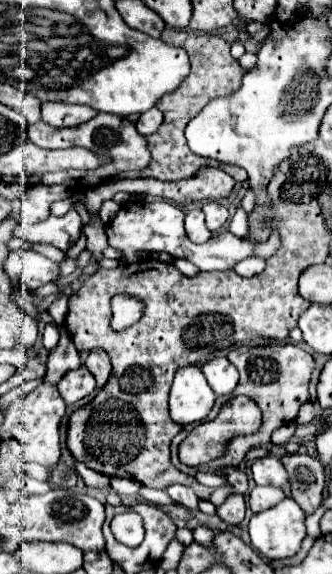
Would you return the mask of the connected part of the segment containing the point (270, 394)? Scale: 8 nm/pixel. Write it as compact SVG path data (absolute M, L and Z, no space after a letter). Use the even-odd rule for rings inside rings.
M267 344L267 346L241 346L227 354L229 362L235 364L235 368L241 374L241 380L233 392L233 396L245 394L257 402L257 406L263 412L263 426L257 434L251 436L239 436L229 442L229 448L223 458L211 462L211 468L217 472L219 468L227 466L239 466L245 452L255 446L267 446L271 444L271 432L283 424L289 424L295 420L299 406L309 402L309 378L315 366L315 360L311 354L307 354L303 348L295 344Z

